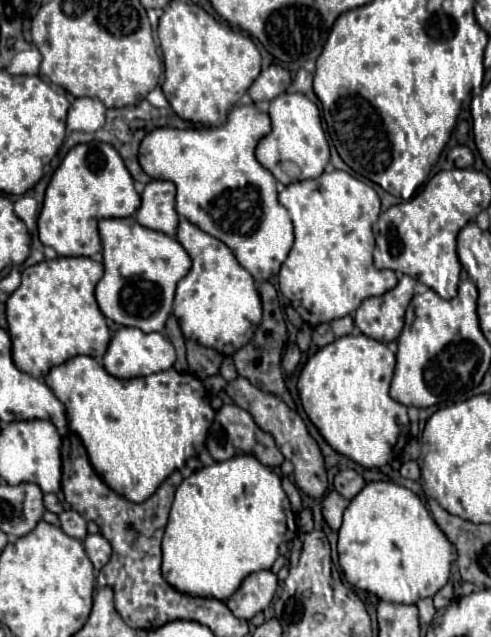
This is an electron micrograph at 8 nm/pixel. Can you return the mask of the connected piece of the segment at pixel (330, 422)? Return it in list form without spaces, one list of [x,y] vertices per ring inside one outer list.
[[[349,334],[319,348],[301,368],[297,392],[309,420],[327,444],[361,464],[381,468],[397,456],[409,440],[407,408],[389,396],[395,354],[365,334]]]

